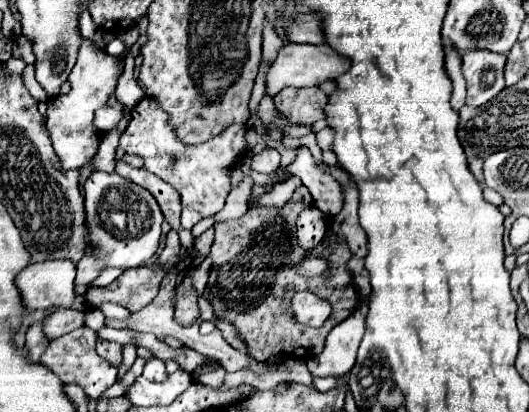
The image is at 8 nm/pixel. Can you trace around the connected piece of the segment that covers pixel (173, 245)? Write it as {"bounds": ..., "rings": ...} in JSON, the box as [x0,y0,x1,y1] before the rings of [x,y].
{"bounds":[158,229,180,263],"rings":[[[171,229],[166,235],[165,247],[160,253],[158,260],[161,261],[161,263],[166,263],[176,258],[179,256],[180,247],[179,235],[177,231]]]}

